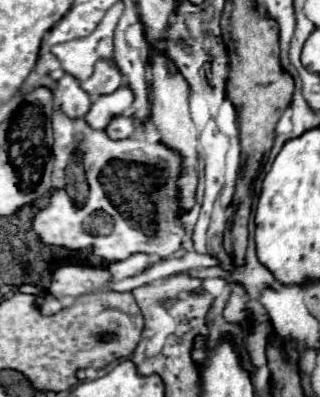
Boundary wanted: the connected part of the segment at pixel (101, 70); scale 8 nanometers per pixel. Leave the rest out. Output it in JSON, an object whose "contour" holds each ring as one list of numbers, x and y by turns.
{"contour":[[99,61,95,65,95,71,89,79,81,81,81,89,85,89,91,97,99,97,99,95,109,95,115,93,119,87,123,87,125,81,121,77,121,73,115,69,113,61]]}

